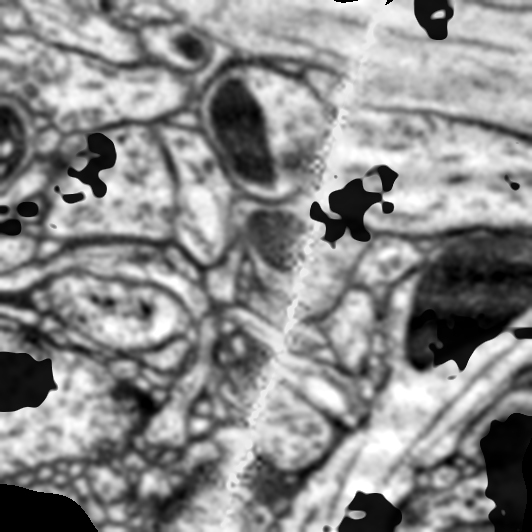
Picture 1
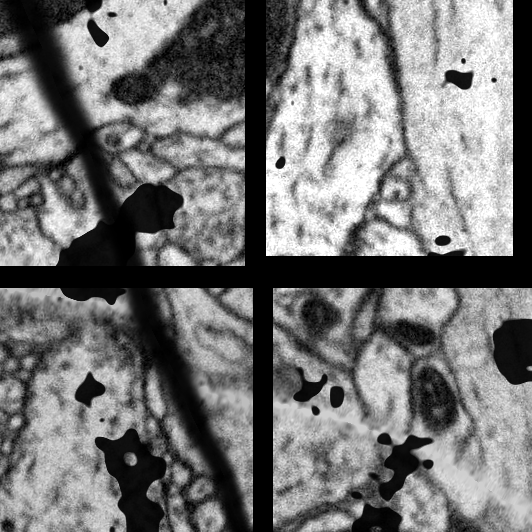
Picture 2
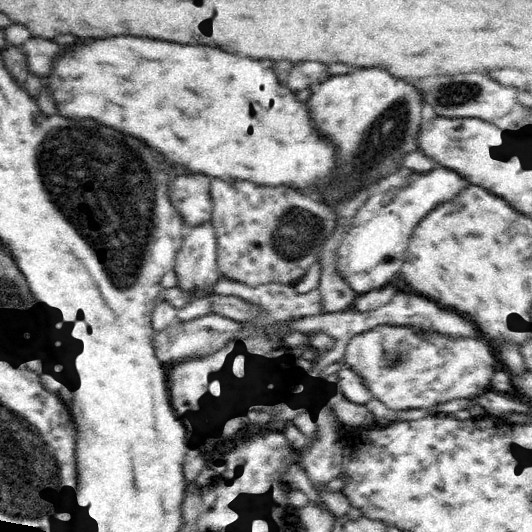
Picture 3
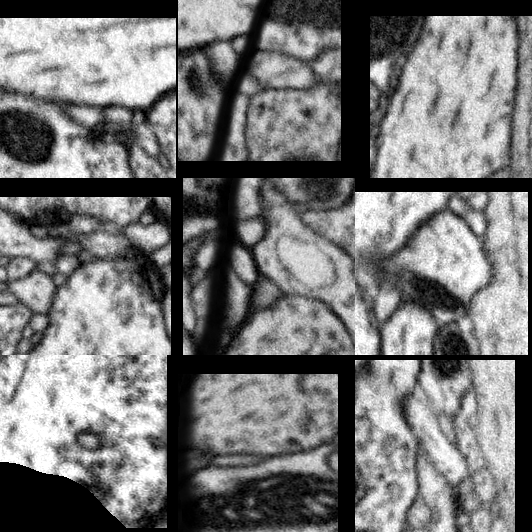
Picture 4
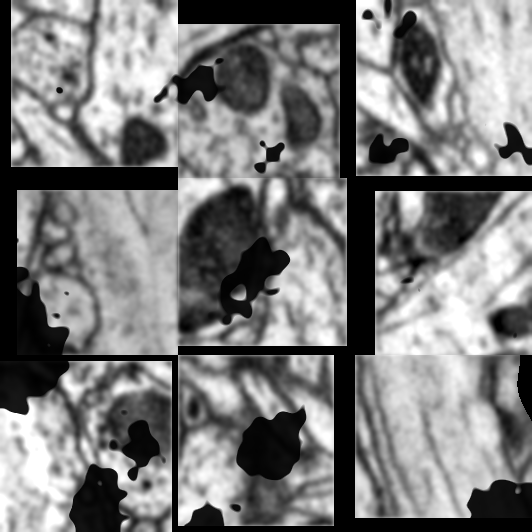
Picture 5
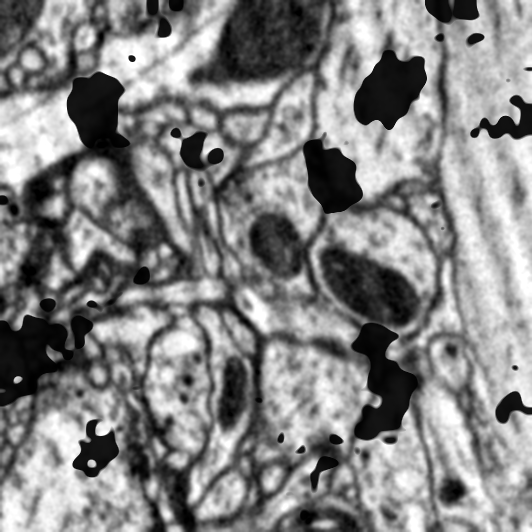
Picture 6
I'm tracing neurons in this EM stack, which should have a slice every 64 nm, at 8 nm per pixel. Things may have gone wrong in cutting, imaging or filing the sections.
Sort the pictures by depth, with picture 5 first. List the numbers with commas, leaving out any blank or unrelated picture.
5, 2, 4, 3, 1, 6

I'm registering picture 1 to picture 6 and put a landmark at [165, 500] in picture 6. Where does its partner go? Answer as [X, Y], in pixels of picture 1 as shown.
[3, 307]

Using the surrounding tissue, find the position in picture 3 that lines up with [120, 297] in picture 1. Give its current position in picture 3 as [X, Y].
[420, 352]

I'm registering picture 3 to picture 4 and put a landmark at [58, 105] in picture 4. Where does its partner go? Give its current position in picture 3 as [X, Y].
[179, 514]

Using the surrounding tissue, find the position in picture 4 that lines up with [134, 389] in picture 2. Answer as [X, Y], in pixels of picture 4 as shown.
[153, 313]

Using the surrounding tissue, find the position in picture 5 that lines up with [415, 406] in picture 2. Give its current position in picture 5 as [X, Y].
[400, 54]

